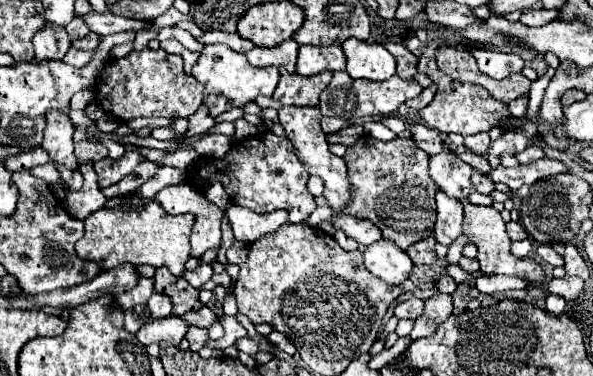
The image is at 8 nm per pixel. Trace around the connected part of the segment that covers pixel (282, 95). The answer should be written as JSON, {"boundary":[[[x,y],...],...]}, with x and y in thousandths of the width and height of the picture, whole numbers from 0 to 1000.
{"boundary":[[[472,189],[472,215],[459,258],[476,279],[530,285],[536,279],[536,253],[550,237],[556,210],[560,210],[560,194],[553,189],[530,205],[509,205],[503,194]]]}

